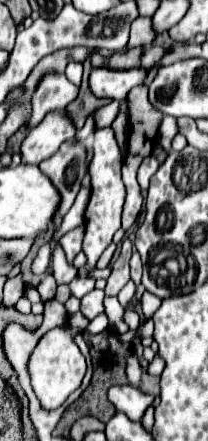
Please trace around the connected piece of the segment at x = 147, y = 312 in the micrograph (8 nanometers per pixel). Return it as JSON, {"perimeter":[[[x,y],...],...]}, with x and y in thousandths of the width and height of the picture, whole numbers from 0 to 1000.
{"perimeter":[[[712,660],[683,669],[673,692],[683,692],[683,714],[692,714],[692,728],[712,728],[712,723],[731,719],[731,710],[740,710],[740,705],[760,705],[769,687],[779,687],[779,678],[760,678],[750,669],[731,669],[731,664],[712,664]]]}

